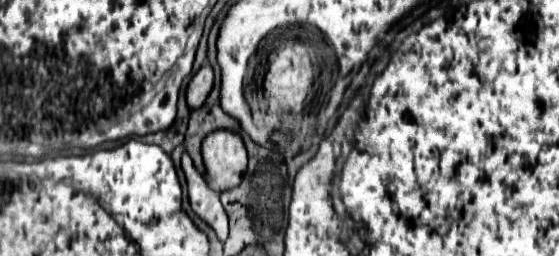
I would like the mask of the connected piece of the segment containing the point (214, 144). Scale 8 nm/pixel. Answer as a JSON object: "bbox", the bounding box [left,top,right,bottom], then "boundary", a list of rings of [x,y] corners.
{"bbox":[202,129,248,191],"boundary":[[[216,129],[216,133],[204,137],[202,157],[208,171],[208,183],[216,191],[236,187],[248,165],[242,137],[228,129]]]}

